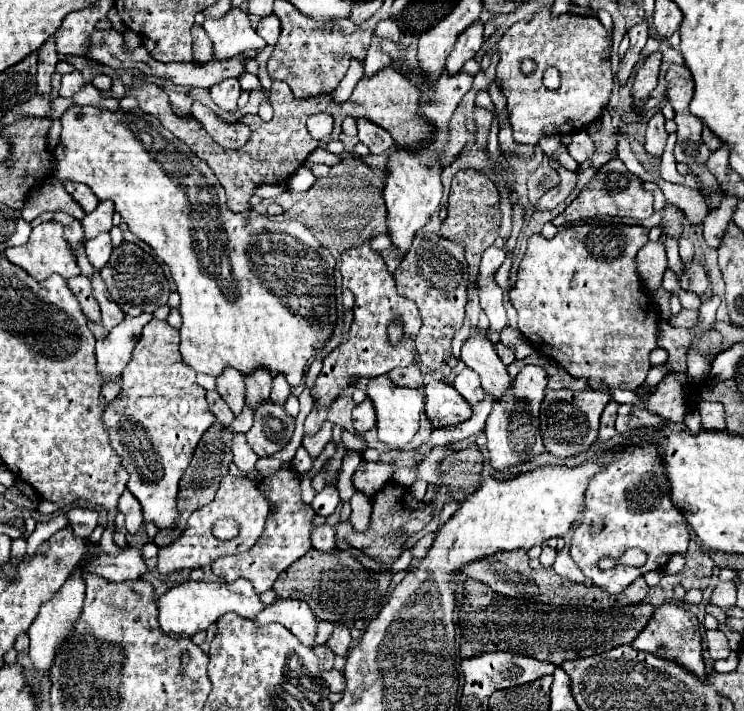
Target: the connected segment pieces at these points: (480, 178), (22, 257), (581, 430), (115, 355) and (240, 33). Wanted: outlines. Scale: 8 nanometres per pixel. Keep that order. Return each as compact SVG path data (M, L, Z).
M466 169L466 171L458 171L454 175L450 197L448 197L448 217L442 223L440 235L448 241L462 243L466 259L468 259L468 267L472 271L470 281L474 281L474 275L478 273L478 261L480 261L482 253L498 237L498 231L500 231L498 201L500 201L500 193L498 193L496 185L490 181L490 177L486 173Z
M46 221L46 223L40 223L38 227L32 229L30 233L30 239L26 245L20 245L20 247L10 247L4 251L4 255L18 267L22 267L24 271L28 271L34 279L48 279L50 275L60 275L64 279L70 279L70 277L76 277L80 275L80 267L72 255L72 249L68 247L68 241L64 239L64 227L56 221Z
M590 387L584 391L570 391L570 389L548 391L542 401L542 413L540 413L540 431L546 451L550 451L556 457L570 457L586 451L596 441L600 413L604 411L610 399L612 399L610 393Z
M148 313L138 317L126 317L104 339L96 341L96 369L104 385L122 375L126 363L130 361L130 351L134 349L134 343L150 317L152 315Z
M230 9L224 17L204 19L204 31L214 43L214 57L218 61L236 57L250 49L264 49L266 41L252 29L248 13L242 9Z

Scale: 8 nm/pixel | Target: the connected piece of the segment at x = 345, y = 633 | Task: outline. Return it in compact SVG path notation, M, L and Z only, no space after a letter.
M336 625L334 627L334 633L330 635L328 639L328 647L336 653L336 655L342 655L346 657L350 647L352 647L352 637L350 637L350 631L346 625Z

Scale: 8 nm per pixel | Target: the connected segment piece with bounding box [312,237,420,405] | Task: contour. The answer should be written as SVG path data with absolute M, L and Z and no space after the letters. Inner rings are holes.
M372 237L366 239L360 247L346 249L340 255L342 289L350 289L354 293L354 321L348 341L336 347L324 359L324 367L314 381L312 397L320 405L330 405L334 399L338 399L352 385L352 379L372 379L378 375L386 375L394 367L408 367L416 357L414 339L420 331L418 307L410 299L398 295L384 257L376 253L370 243ZM392 321L402 321L404 331L402 339L396 345L392 345L388 339L388 327Z

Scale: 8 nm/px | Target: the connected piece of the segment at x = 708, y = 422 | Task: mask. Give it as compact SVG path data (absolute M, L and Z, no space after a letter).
M699 400L697 410L702 417L702 427L706 429L726 429L724 423L724 407L722 403L710 403L710 401Z

